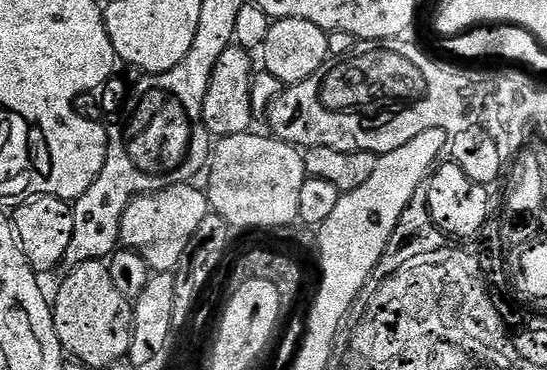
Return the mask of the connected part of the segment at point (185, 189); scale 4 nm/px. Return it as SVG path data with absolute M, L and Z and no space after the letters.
M178 183L160 191L152 191L150 195L137 196L125 209L125 217L121 217L119 241L124 248L136 251L148 263L152 272L174 272L181 261L181 253L185 253L185 245L189 245L189 237L197 233L197 225L205 221L207 214L209 214L209 204L206 194L200 188L198 191L191 183Z

